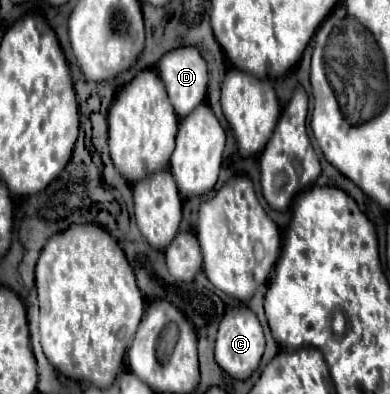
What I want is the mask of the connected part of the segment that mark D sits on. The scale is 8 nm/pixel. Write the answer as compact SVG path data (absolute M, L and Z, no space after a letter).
M181 46L169 50L157 66L165 82L169 100L179 118L187 116L197 104L205 100L207 92L207 64L197 48Z

